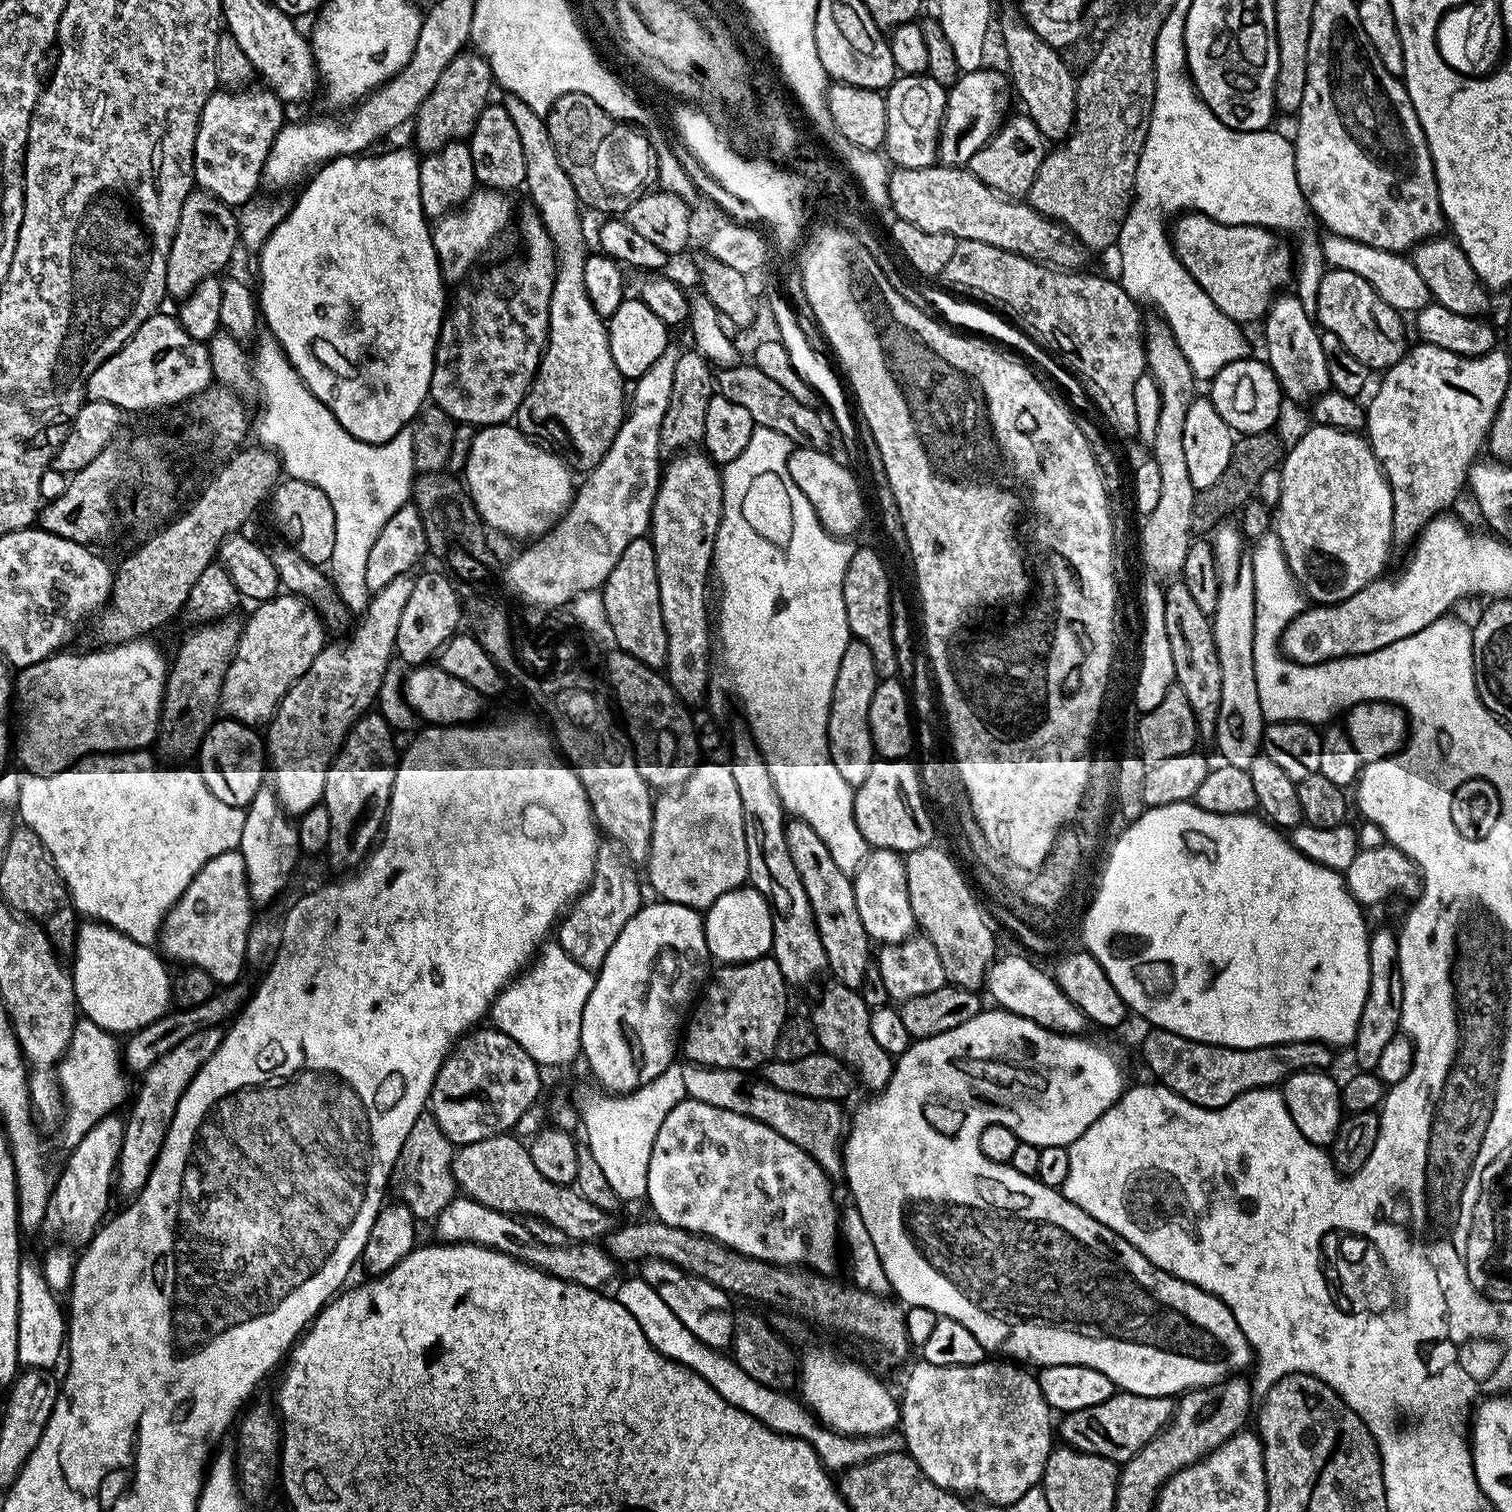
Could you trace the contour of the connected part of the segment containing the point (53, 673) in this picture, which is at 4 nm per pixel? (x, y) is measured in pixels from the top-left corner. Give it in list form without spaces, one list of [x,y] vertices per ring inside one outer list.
[[[148,638],[128,640],[123,644],[97,647],[97,652],[68,652],[61,650],[46,657],[42,662],[34,662],[34,666],[19,669],[14,680],[14,708],[20,711],[20,729],[14,732],[14,756],[20,759],[25,773],[34,776],[49,776],[55,772],[61,772],[63,768],[71,768],[73,764],[93,755],[111,754],[114,752],[131,752],[133,750],[144,750],[149,747],[148,743],[157,739],[160,731],[160,707],[164,697],[164,678],[168,675],[169,665],[166,656],[160,653],[156,644],[151,644]]]

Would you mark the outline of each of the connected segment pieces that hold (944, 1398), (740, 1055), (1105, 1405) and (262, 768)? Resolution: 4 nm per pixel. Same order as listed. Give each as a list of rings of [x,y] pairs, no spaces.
[[[922,1358],[917,1359],[904,1380],[899,1427],[904,1428],[903,1447],[930,1482],[948,1492],[969,1492],[1003,1506],[1018,1502],[1022,1494],[1043,1481],[1044,1467],[1054,1447],[1054,1412],[1042,1394],[1039,1379],[1027,1371],[1031,1372],[1019,1363],[1001,1362],[996,1358],[985,1358],[974,1366],[934,1366]]]
[[[771,958],[734,963],[717,968],[717,972],[715,969],[711,973],[686,1027],[683,1029],[682,1056],[685,1056],[685,1061],[700,1064],[703,1068],[759,1069],[773,1059],[778,1034],[782,1030],[784,1021],[790,1015],[790,1009],[788,1009],[790,985],[784,979],[778,962]]]
[[[1123,1390],[1113,1391],[1106,1402],[1098,1402],[1098,1406],[1086,1406],[1086,1410],[1074,1410],[1063,1413],[1058,1424],[1058,1436],[1069,1448],[1077,1448],[1080,1452],[1101,1456],[1107,1460],[1123,1462],[1134,1458],[1150,1438],[1157,1436],[1172,1418],[1174,1404],[1166,1396],[1143,1396]]]
[[[231,718],[217,719],[211,730],[204,735],[204,741],[200,744],[198,753],[198,771],[202,774],[202,778],[206,782],[206,786],[210,786],[210,794],[215,794],[217,798],[222,798],[222,802],[235,808],[247,808],[248,804],[254,798],[254,794],[258,794],[258,790],[266,780],[266,744],[255,727],[247,724],[241,724],[238,720]]]

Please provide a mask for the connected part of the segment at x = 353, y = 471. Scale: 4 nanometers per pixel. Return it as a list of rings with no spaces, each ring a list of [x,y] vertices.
[[[271,334],[261,335],[256,344],[256,384],[260,387],[260,417],[254,420],[254,436],[263,447],[271,449],[279,457],[283,471],[293,480],[310,482],[330,498],[334,506],[334,554],[330,561],[330,579],[336,587],[340,601],[348,608],[349,615],[359,618],[368,608],[370,593],[366,586],[366,558],[382,526],[390,520],[401,506],[409,503],[413,493],[414,442],[411,427],[404,427],[385,444],[367,444],[354,438],[330,414],[330,410],[302,382],[302,378],[292,368],[292,363],[284,357],[280,343]]]

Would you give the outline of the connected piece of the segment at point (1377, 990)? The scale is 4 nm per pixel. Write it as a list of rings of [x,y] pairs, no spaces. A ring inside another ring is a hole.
[[[1380,928],[1368,937],[1368,953],[1370,954],[1370,986],[1366,994],[1366,1006],[1362,1006],[1362,1018],[1358,1018],[1358,1030],[1354,1041],[1356,1048],[1356,1065],[1360,1070],[1375,1070],[1381,1061],[1381,1055],[1390,1040],[1400,1032],[1400,1007],[1402,1006],[1402,980],[1400,967],[1396,965],[1398,958],[1397,933],[1388,928]]]

